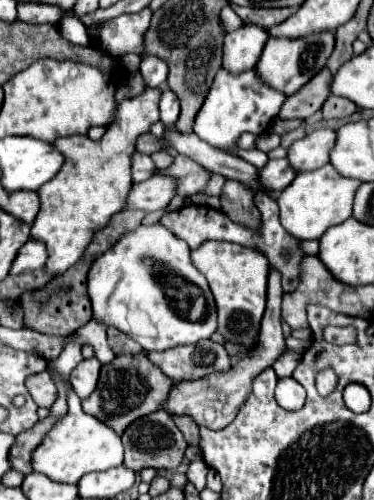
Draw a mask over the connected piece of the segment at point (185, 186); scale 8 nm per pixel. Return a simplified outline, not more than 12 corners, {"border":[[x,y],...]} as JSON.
{"border":[[178,155],[160,173],[178,181],[178,195],[200,193],[212,175]]}

